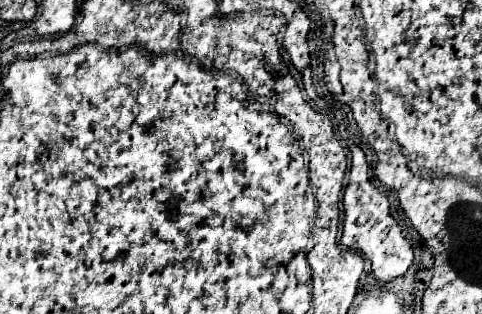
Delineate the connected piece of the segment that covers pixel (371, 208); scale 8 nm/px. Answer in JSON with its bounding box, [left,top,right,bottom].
[340,148,414,284]

